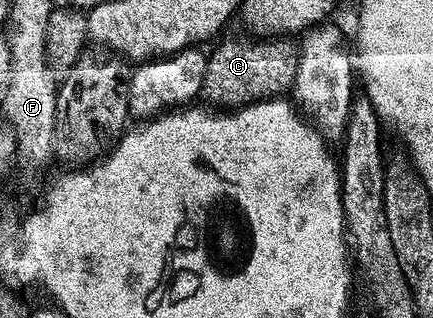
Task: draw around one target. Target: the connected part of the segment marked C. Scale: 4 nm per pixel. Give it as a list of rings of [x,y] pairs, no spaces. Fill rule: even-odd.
[[[281,36],[260,40],[244,37],[225,38],[209,54],[201,94],[210,107],[240,108],[250,102],[264,102],[284,95],[292,87],[297,71],[298,47]]]

